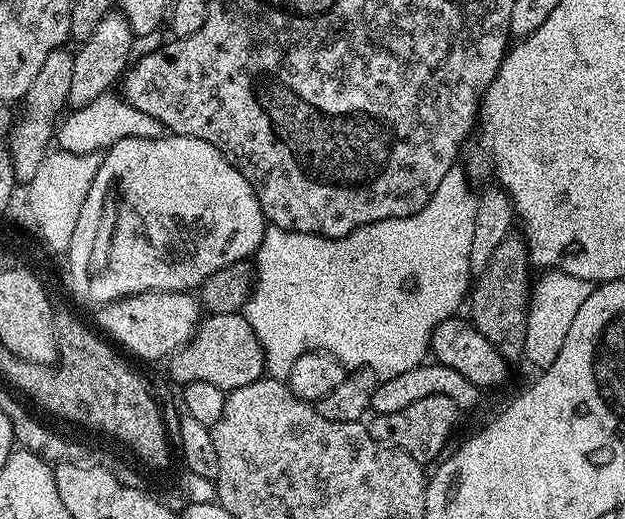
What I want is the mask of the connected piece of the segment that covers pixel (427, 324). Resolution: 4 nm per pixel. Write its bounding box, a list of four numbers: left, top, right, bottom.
[244,166,477,381]

